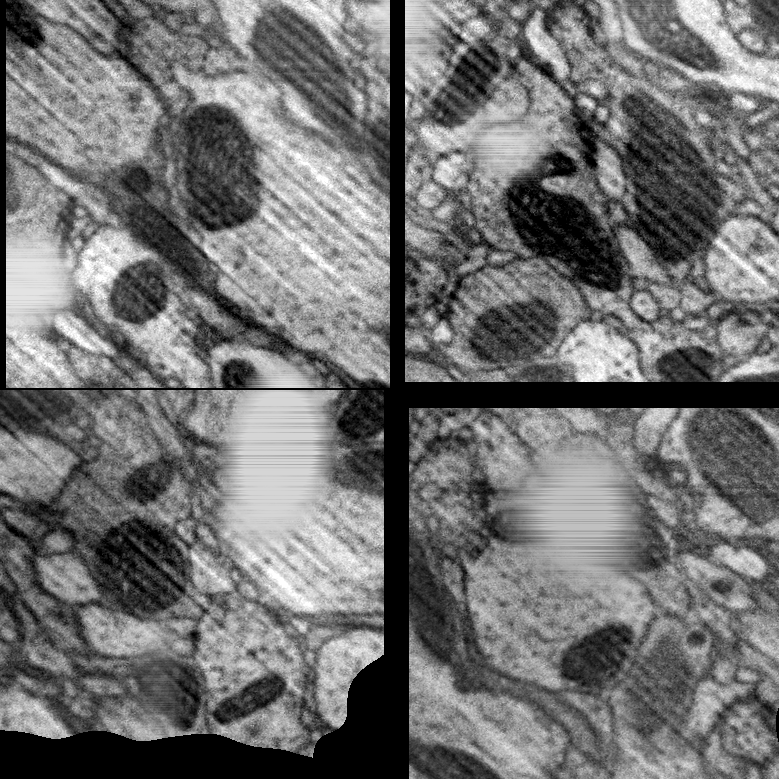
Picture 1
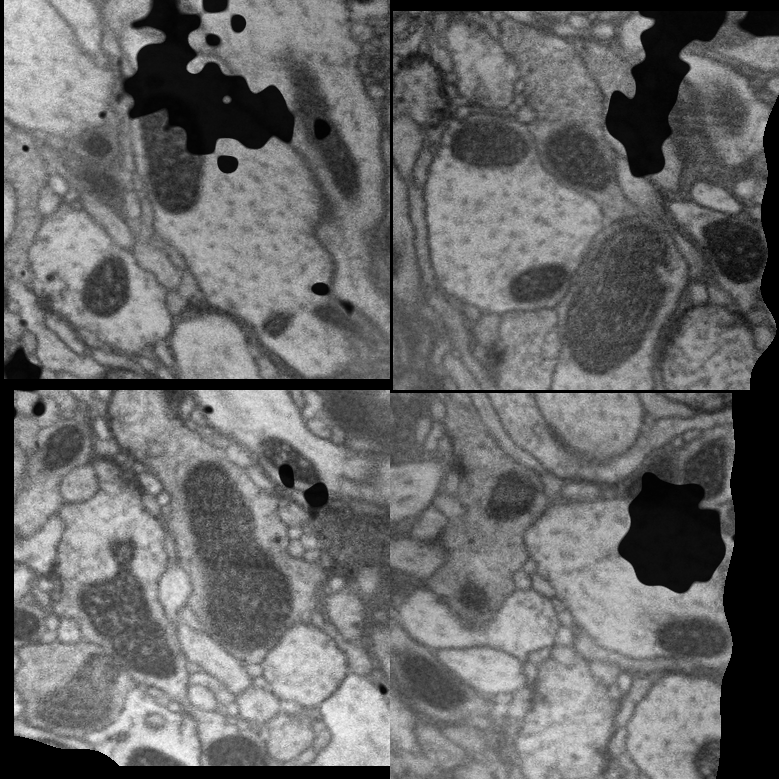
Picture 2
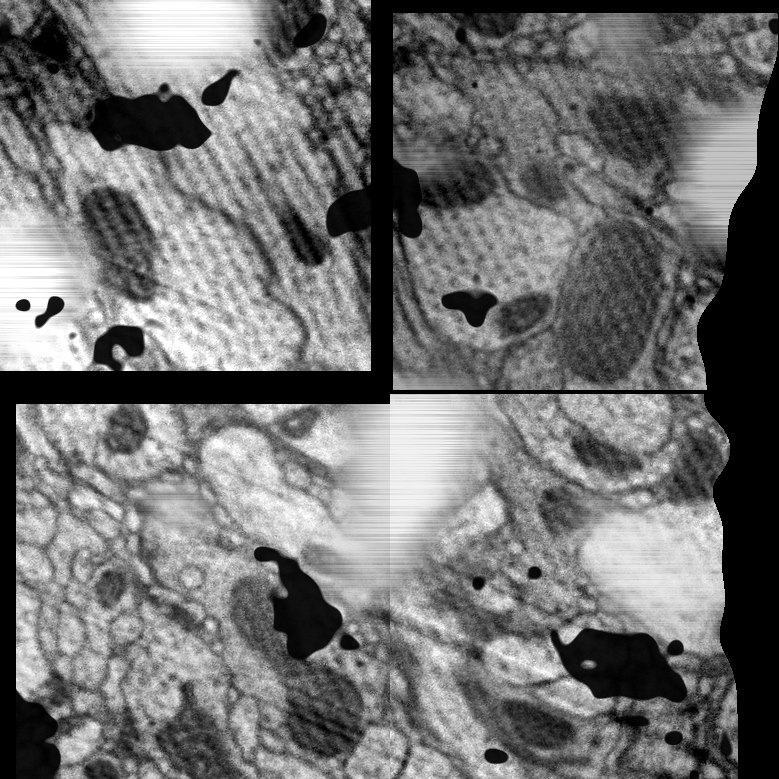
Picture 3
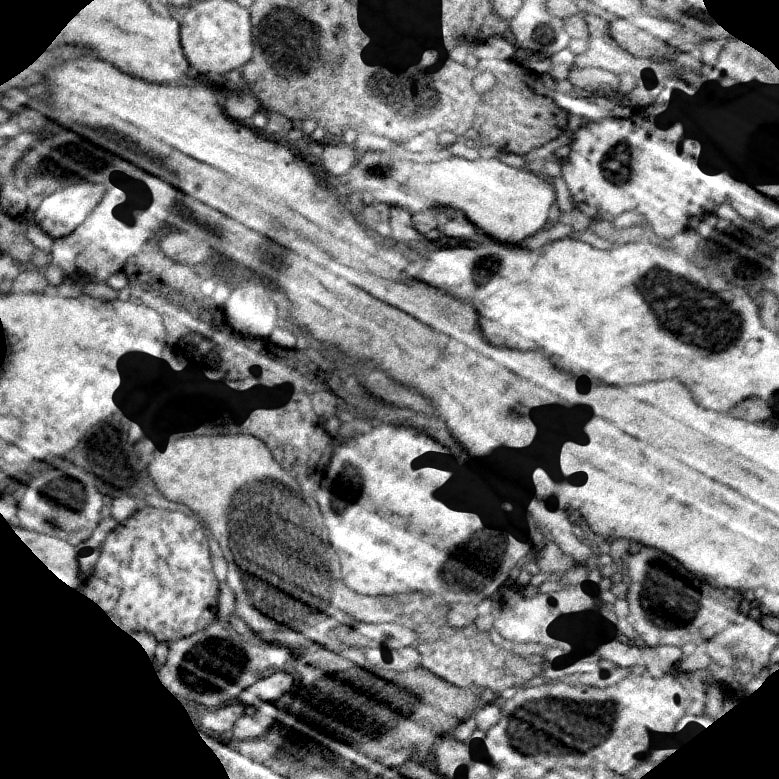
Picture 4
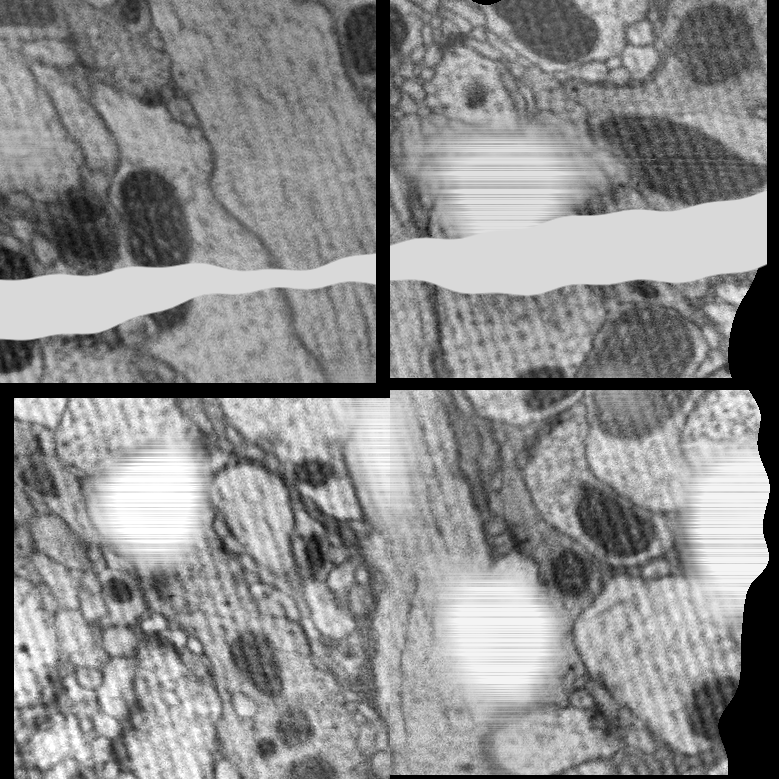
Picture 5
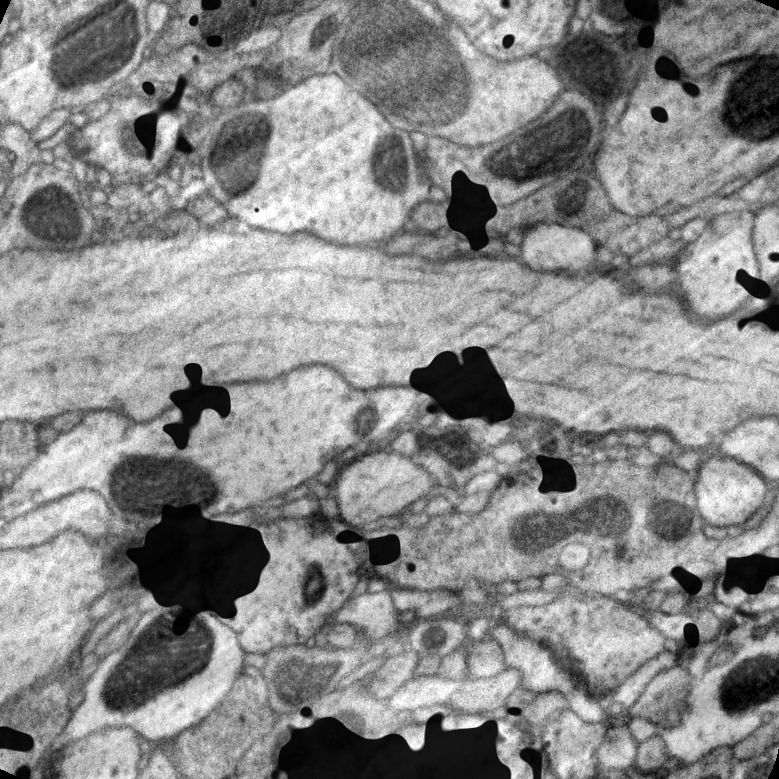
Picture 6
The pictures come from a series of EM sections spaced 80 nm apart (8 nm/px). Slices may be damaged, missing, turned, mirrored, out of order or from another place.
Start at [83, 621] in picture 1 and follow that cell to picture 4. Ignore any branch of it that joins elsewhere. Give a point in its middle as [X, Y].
[61, 211]

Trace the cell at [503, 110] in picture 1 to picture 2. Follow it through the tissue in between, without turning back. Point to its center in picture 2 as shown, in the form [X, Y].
[82, 485]

